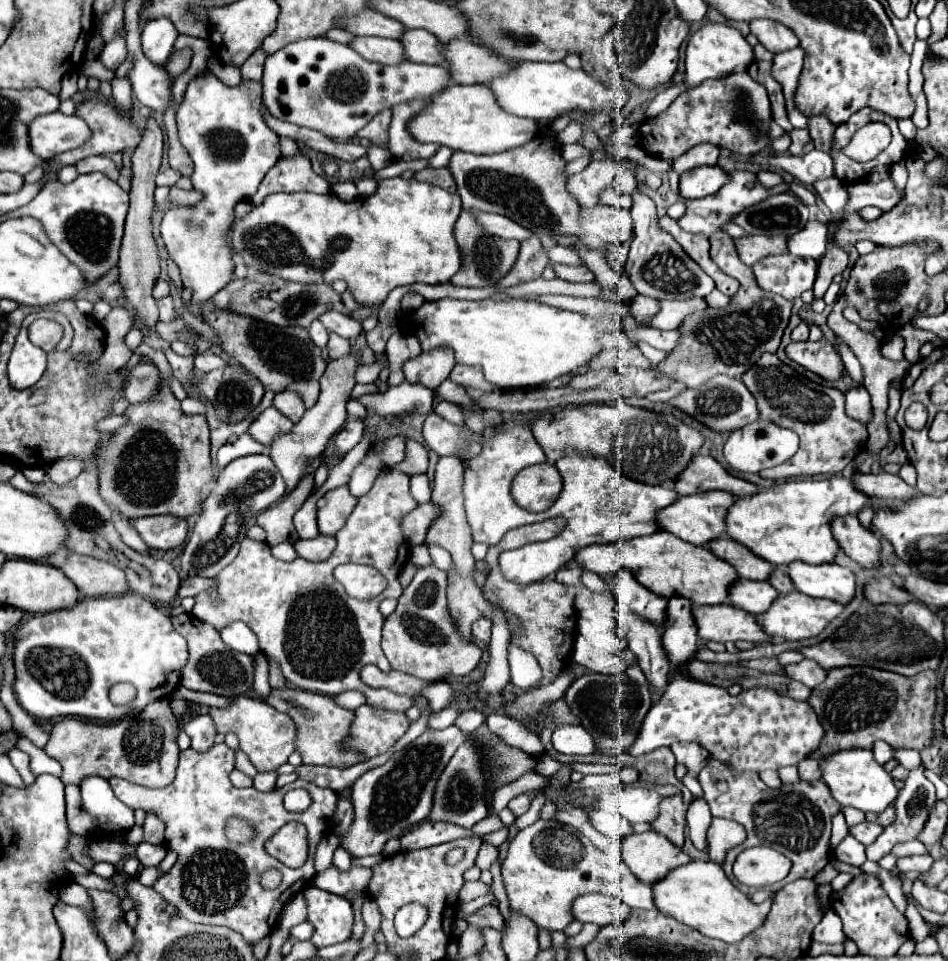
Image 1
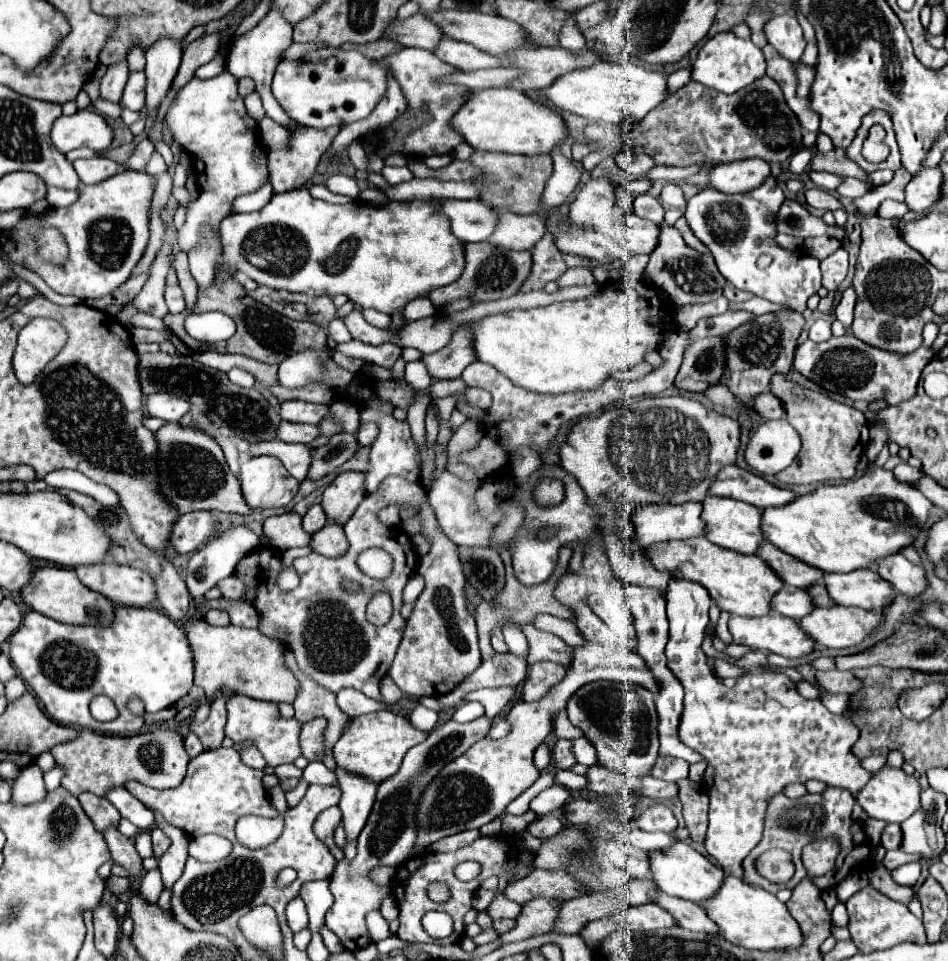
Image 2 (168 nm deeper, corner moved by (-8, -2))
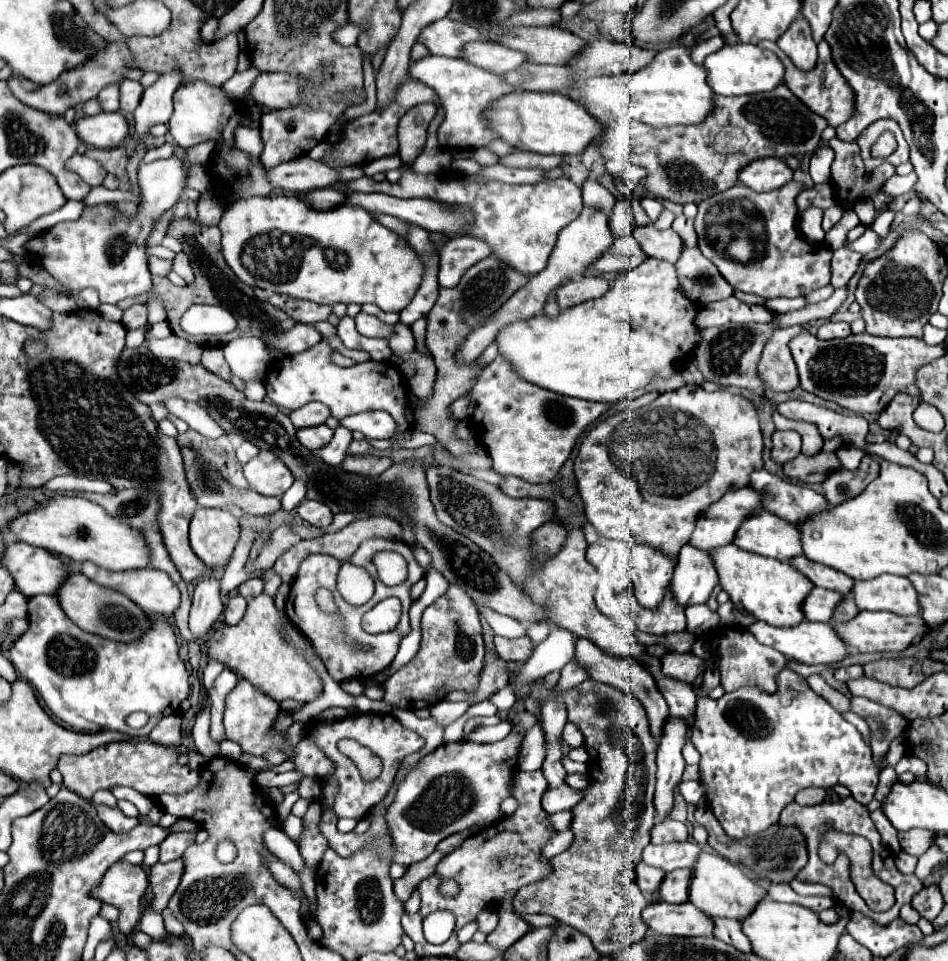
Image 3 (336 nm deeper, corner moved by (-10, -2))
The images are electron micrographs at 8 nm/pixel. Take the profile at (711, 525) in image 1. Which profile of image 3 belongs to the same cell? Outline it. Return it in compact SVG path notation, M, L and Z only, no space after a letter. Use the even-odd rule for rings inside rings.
M759 511L747 519L747 523L743 523L737 531L733 543L745 551L779 561L789 561L795 555L803 555L799 529L795 523L787 523L769 511Z

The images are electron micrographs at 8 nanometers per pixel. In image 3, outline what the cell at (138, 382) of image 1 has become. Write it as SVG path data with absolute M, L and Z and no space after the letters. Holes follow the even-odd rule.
M169 399L169 401L165 401L165 407L169 409L171 415L183 419L191 429L199 431L201 435L205 435L209 439L217 439L217 437L225 435L225 431L211 419L209 411L199 407L197 403L187 403L183 399Z

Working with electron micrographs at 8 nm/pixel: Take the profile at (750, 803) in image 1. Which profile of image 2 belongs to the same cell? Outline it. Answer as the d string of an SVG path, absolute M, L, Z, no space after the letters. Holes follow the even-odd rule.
M827 787L823 793L817 793L817 795L807 793L807 795L799 797L799 799L789 799L789 797L785 797L783 793L777 793L777 795L769 801L769 807L767 807L767 811L765 811L765 831L763 831L763 839L761 839L761 843L759 843L759 845L757 845L757 847L755 847L745 859L743 859L743 875L745 875L743 879L745 879L745 883L759 885L759 887L763 887L763 889L769 891L769 893L777 893L777 891L781 891L783 885L785 885L785 889L793 889L793 887L795 887L795 885L807 875L807 873L805 873L805 867L801 865L801 849L803 849L807 843L821 841L821 839L829 839L829 837L835 837L835 839L839 841L841 851L839 851L839 855L837 855L835 867L833 867L827 875L823 875L823 877L815 877L815 885L817 885L819 889L829 889L829 887L833 887L835 883L843 881L851 871L855 871L855 869L859 869L859 867L863 867L863 865L869 865L869 863L871 863L871 861L869 861L869 859L871 859L871 847L867 845L867 835L865 835L863 827L851 819L851 809L853 809L853 805L855 805L853 795L851 795L847 789L839 789L839 787ZM771 847L779 847L779 849L791 851L793 861L795 861L795 865L797 865L797 871L795 871L793 879L787 881L787 883L783 883L783 885L773 885L773 883L769 883L769 881L765 881L763 877L757 875L757 871L755 871L755 867L753 867L755 859L757 859L765 849L771 849Z

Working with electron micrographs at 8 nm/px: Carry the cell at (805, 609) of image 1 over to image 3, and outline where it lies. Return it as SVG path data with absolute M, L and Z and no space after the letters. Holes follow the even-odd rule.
M861 611L849 623L843 623L843 625L837 625L833 621L829 621L829 623L835 625L839 635L843 637L843 641L849 643L849 647L857 653L877 653L877 651L899 653L899 651L905 651L913 641L923 639L931 631L929 625L919 615L901 617L901 615L891 615L887 611Z

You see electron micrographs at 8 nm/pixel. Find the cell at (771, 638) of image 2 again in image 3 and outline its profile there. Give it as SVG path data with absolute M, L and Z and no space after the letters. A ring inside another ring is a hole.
M803 621L797 627L771 627L767 623L755 623L753 627L747 627L763 645L771 645L773 649L781 651L783 655L787 655L789 659L795 659L797 663L805 663L805 665L831 665L837 661L843 661L851 649L847 643L843 643L843 639L839 639L839 633L835 631L835 627L831 627L829 623L811 623L811 621Z

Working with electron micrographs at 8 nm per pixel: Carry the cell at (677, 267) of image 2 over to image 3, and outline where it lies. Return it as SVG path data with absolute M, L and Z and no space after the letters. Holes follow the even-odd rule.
M685 249L675 267L683 283L683 293L699 305L733 295L733 287L699 249Z

